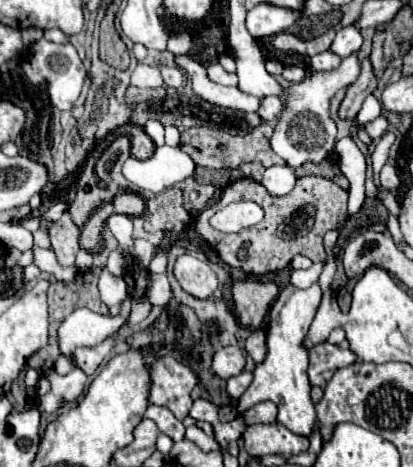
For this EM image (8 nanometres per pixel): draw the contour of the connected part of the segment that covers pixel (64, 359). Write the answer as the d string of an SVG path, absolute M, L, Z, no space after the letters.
M58 356L58 360L56 360L56 364L54 364L54 370L56 370L56 374L60 374L60 376L66 376L70 370L74 368L74 364L72 364L72 358L70 356Z

